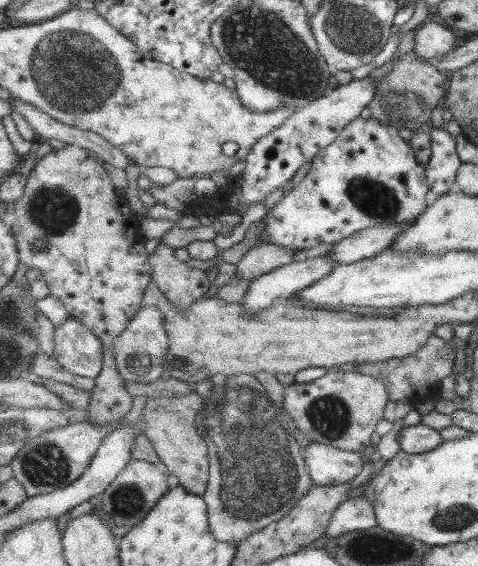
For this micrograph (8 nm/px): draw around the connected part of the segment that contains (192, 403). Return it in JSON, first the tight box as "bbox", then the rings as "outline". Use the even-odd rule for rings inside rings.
{"bbox":[140,391,210,496],"outline":[[[197,391],[175,397],[149,397],[140,419],[146,423],[146,436],[153,442],[158,456],[172,476],[187,491],[203,496],[210,480],[209,448],[198,430],[198,415],[205,412],[206,397]]]}

